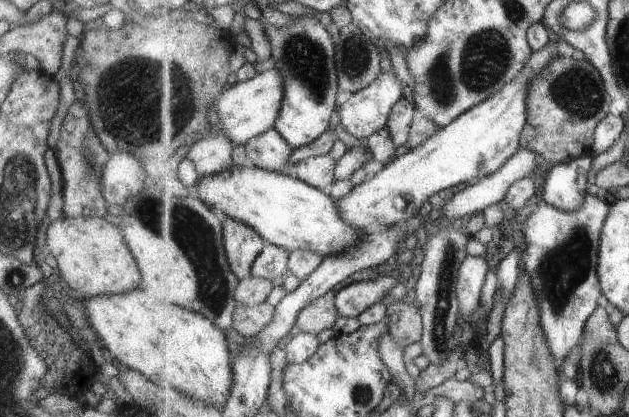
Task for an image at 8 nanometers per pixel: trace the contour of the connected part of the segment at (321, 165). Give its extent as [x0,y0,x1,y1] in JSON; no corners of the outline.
[295,154,339,189]

